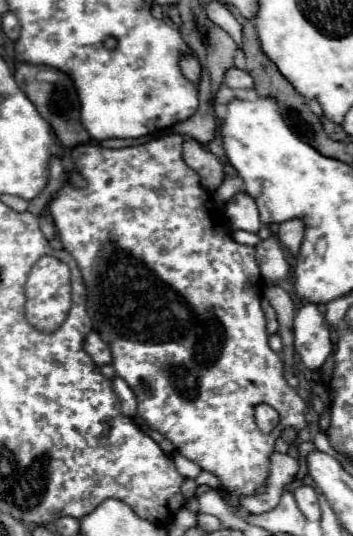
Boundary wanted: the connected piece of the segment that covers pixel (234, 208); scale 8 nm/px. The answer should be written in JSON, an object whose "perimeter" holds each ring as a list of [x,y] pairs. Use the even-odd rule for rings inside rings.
{"perimeter":[[[240,190],[226,206],[226,220],[232,230],[246,230],[258,232],[260,228],[260,214],[254,198]]]}

